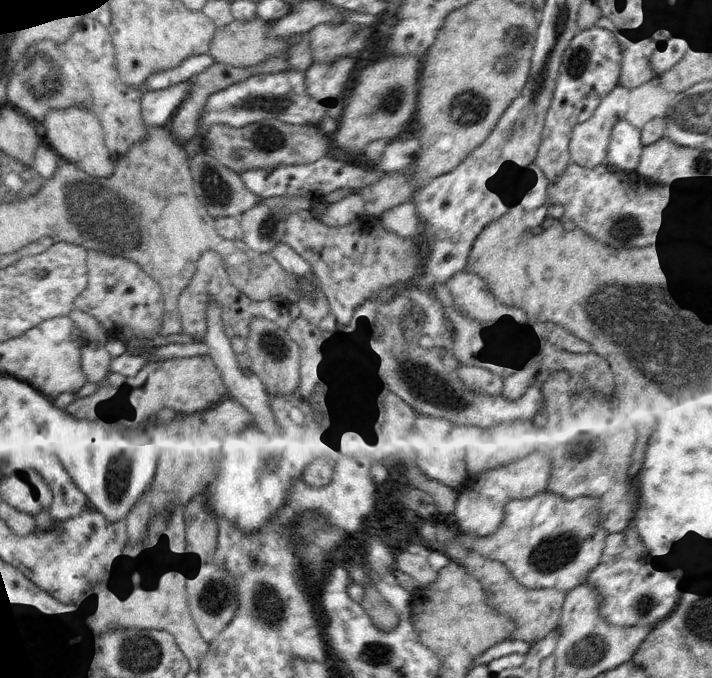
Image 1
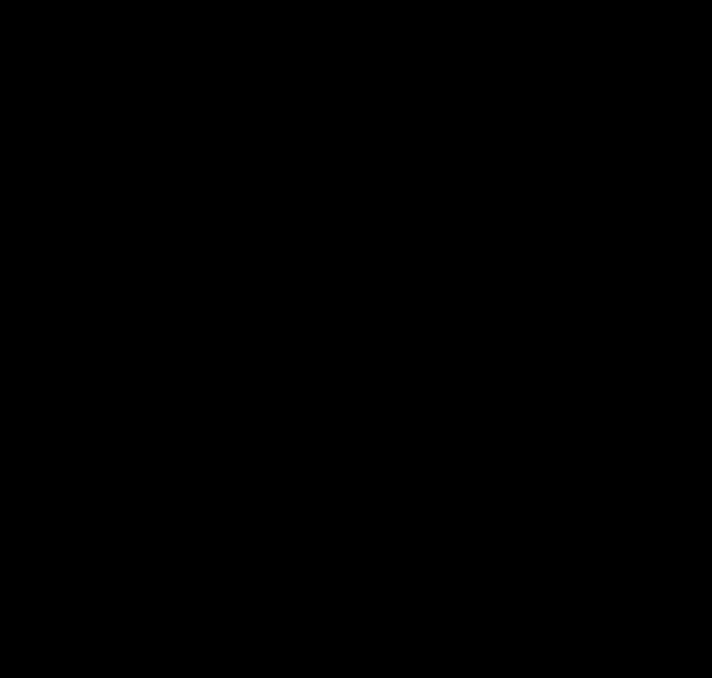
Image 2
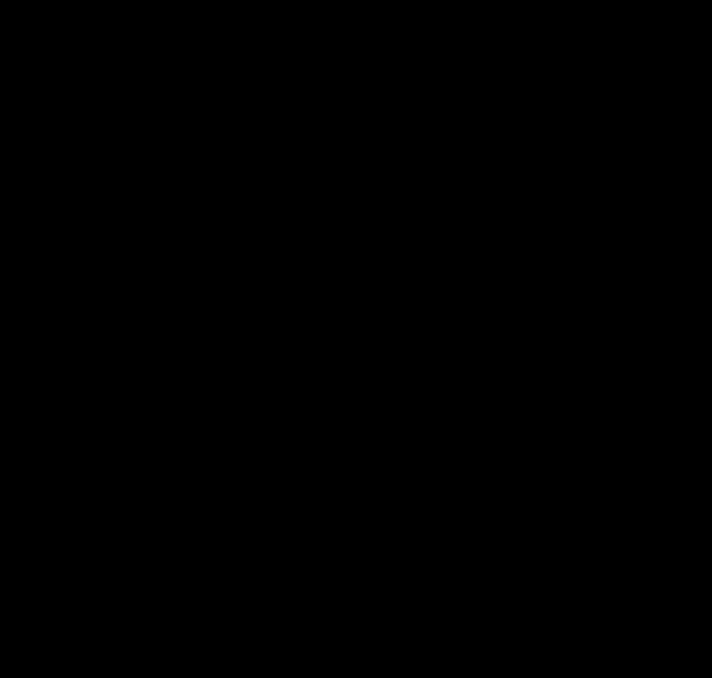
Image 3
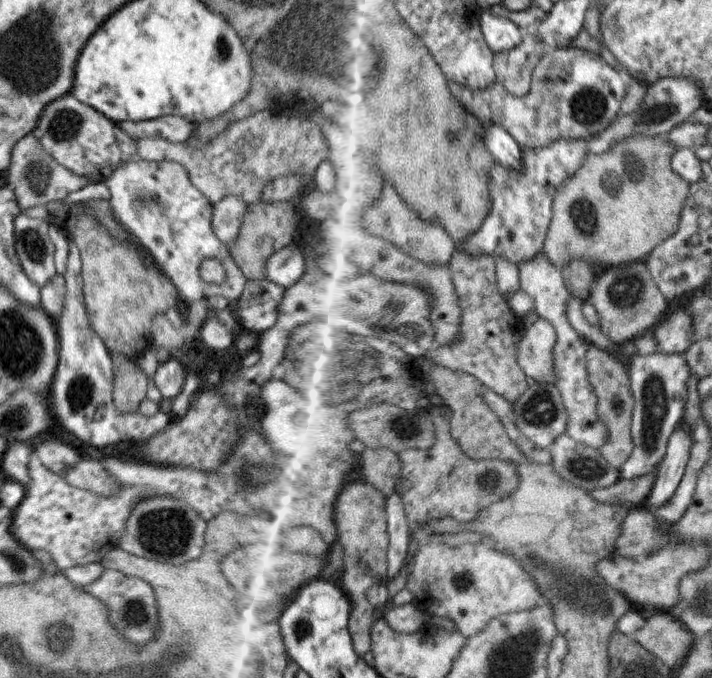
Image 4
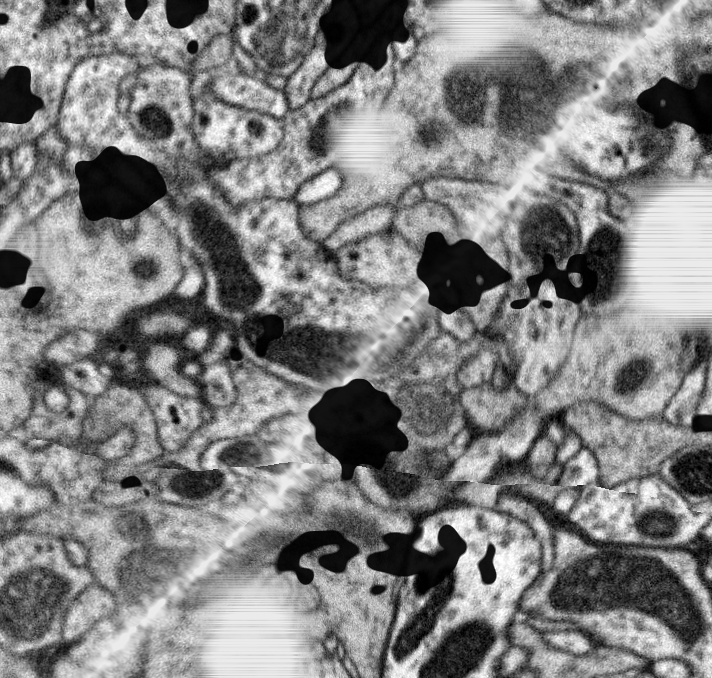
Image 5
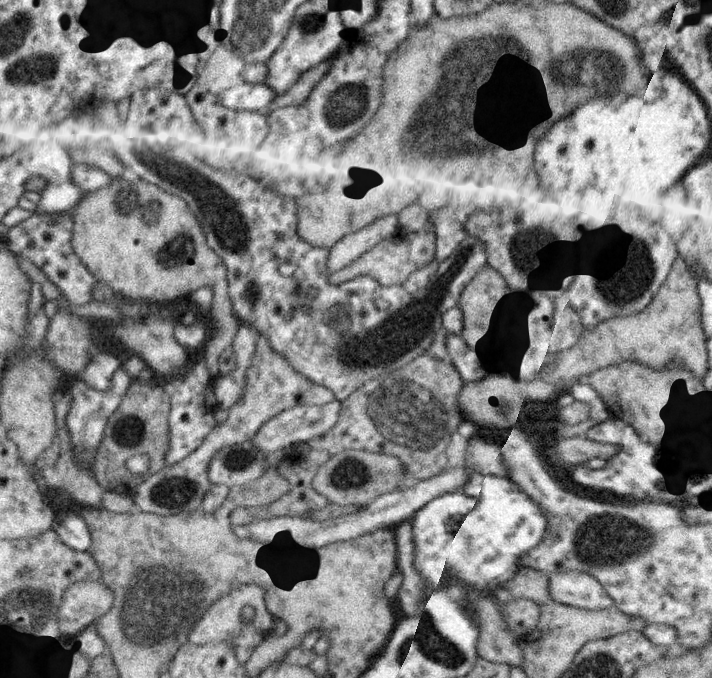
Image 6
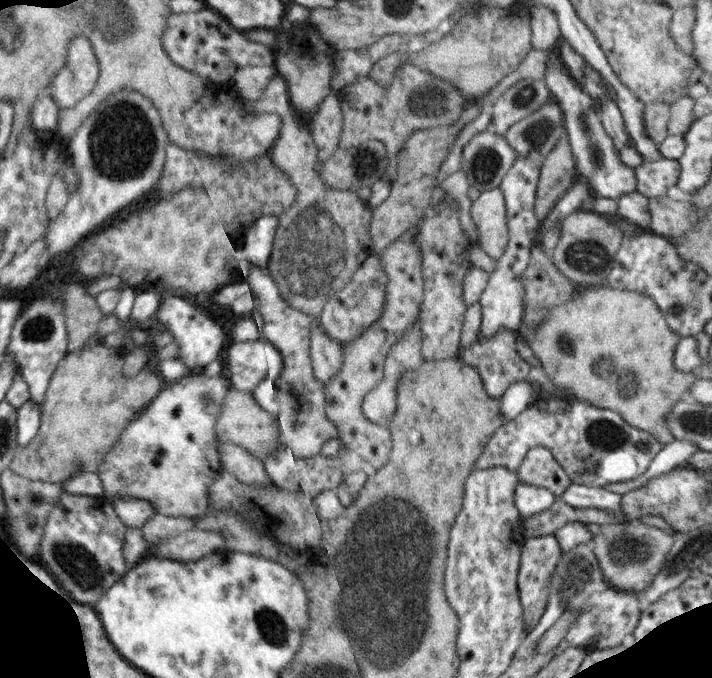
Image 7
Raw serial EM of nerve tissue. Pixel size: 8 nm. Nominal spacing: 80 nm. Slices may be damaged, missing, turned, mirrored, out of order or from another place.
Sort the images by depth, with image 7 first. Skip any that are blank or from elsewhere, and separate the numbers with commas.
7, 4, 1, 6, 5

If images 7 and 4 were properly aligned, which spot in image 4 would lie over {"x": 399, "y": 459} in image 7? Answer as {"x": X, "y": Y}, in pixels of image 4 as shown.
{"x": 389, "y": 137}

